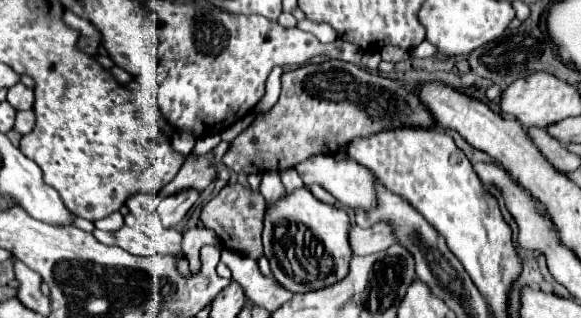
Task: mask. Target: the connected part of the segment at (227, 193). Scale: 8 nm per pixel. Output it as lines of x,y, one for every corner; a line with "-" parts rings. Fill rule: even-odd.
227,184
213,200
205,204
205,208
201,210
201,222
219,236
223,248
247,256
251,260
259,260
263,256
261,246
263,212
265,212
265,198
259,192
253,192
241,184

